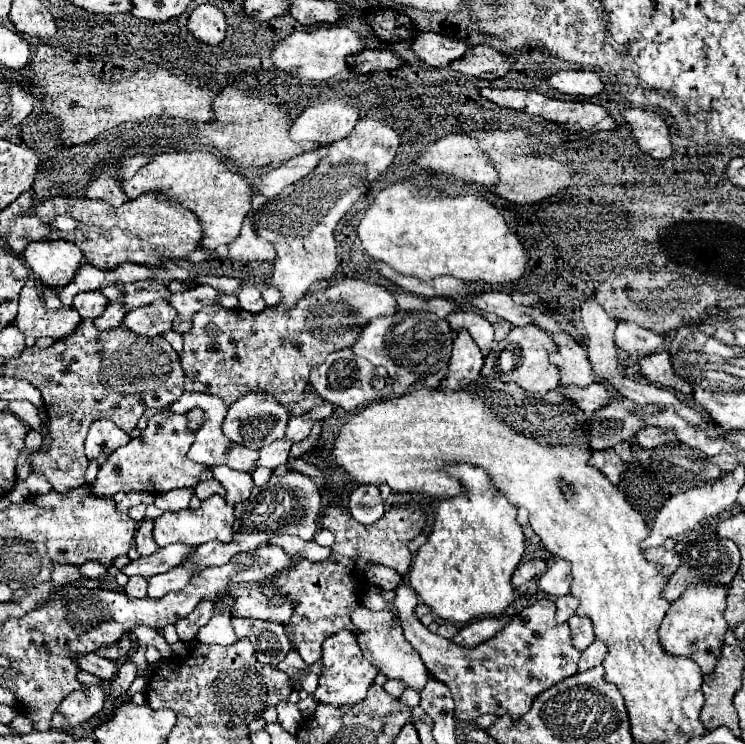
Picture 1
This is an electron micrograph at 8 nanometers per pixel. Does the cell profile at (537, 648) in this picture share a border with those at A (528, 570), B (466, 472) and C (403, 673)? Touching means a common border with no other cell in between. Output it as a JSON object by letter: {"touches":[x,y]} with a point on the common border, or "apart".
{"A":"apart","B":{"touches":[413,589]},"C":{"touches":[415,649]}}

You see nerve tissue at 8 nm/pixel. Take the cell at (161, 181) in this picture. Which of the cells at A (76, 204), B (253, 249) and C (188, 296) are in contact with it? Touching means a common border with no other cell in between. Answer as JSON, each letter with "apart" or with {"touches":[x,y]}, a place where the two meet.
{"A":{"touches":[174,203]},"B":{"touches":[239,232]},"C":"apart"}

